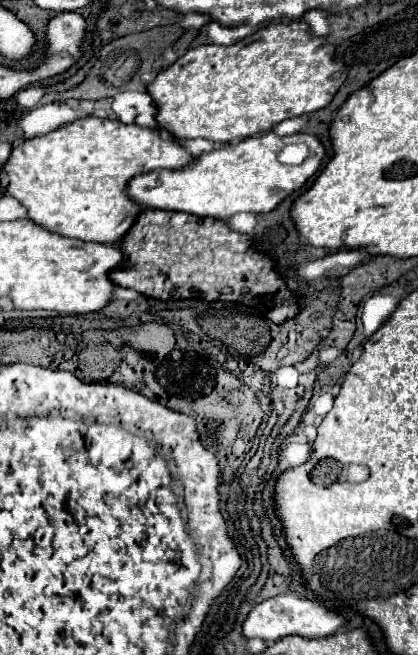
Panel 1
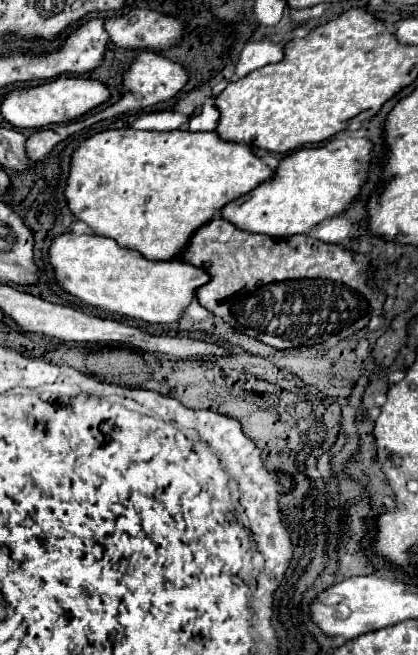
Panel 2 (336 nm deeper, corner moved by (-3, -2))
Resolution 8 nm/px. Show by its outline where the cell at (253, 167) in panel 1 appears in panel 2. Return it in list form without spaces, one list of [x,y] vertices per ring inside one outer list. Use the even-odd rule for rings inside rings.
[[[337,136],[327,144],[303,146],[287,154],[271,180],[257,184],[245,196],[225,204],[221,218],[247,232],[263,232],[267,236],[293,236],[307,234],[315,224],[333,218],[357,196],[367,170],[371,142],[355,136]]]

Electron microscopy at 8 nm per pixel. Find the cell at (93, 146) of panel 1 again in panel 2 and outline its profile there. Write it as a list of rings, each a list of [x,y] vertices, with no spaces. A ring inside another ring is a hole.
[[[103,130],[81,140],[73,150],[65,198],[75,218],[91,226],[95,234],[107,236],[127,250],[137,250],[147,260],[171,260],[183,252],[195,228],[211,220],[223,204],[249,192],[261,180],[269,180],[271,174],[273,170],[247,144],[225,142],[213,132]]]

